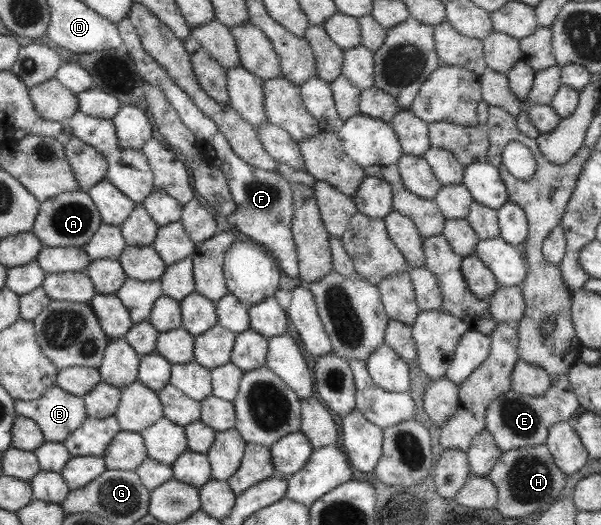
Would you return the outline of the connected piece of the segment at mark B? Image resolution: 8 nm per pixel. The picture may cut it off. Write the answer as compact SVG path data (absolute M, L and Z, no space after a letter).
M55 384L41 398L16 400L18 415L34 419L42 428L46 441L64 442L88 418L84 396L73 395Z

